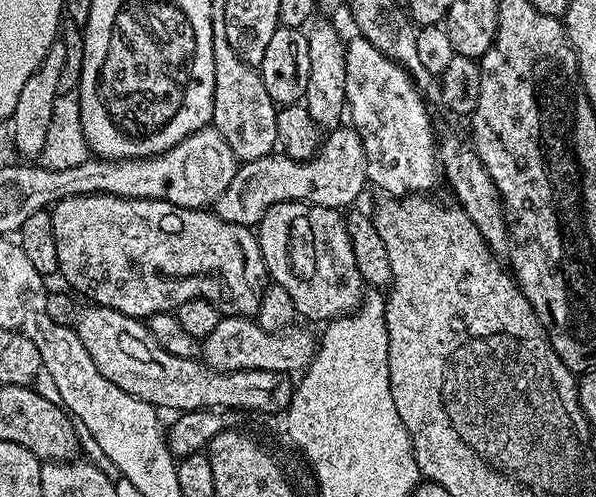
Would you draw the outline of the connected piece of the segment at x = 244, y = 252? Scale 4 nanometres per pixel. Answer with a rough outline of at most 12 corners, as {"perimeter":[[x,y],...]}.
{"perimeter":[[162,199],[51,207],[59,277],[153,318],[255,319],[257,235]]}

